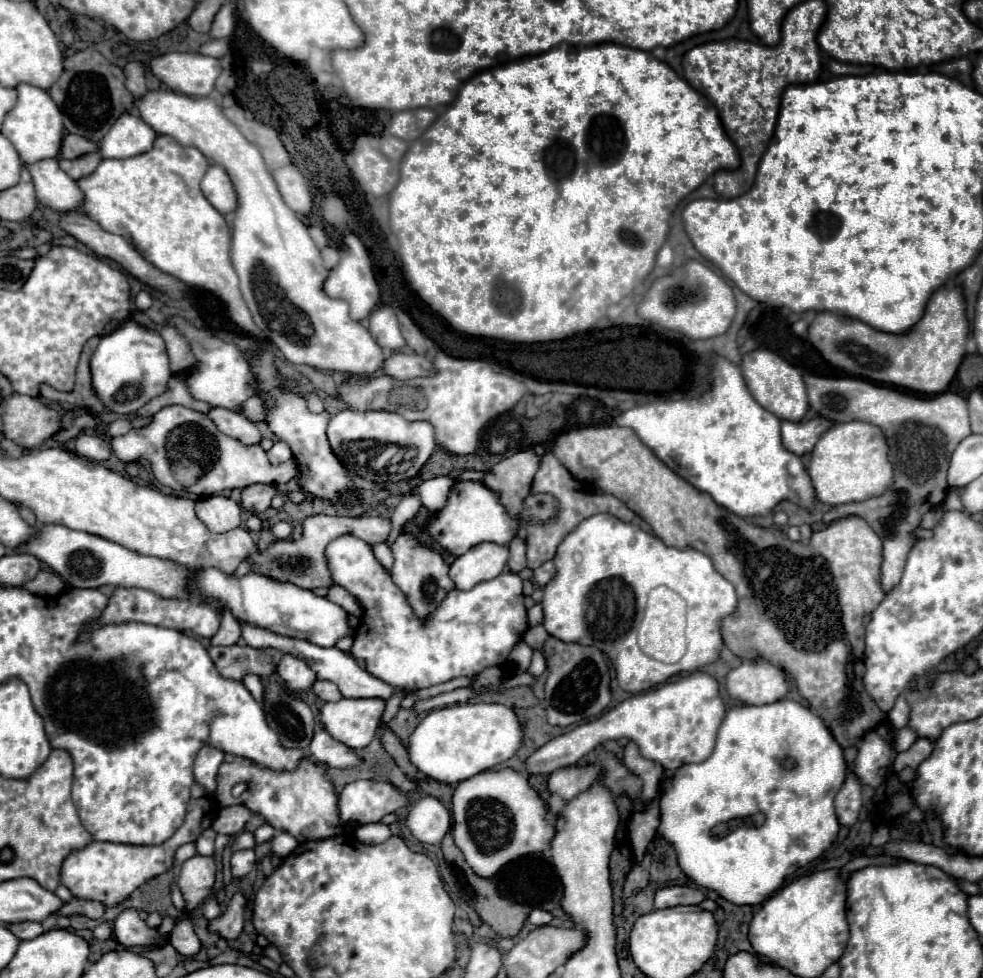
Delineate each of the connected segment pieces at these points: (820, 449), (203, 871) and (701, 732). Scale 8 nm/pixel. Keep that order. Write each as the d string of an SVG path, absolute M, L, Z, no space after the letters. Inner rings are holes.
M845 422L831 426L817 440L811 452L809 476L813 480L819 502L829 506L861 502L883 494L893 480L893 468L887 460L887 442L881 430L867 422Z
M199 854L185 860L179 866L177 884L183 892L187 912L191 912L199 904L203 904L203 900L211 894L211 888L215 884L215 872L217 872L217 868L215 868L213 858L199 856Z
M695 672L681 680L661 684L655 690L635 694L617 704L615 708L611 708L601 718L551 738L547 744L543 744L525 760L525 770L529 774L547 776L559 768L577 764L579 760L587 758L605 740L619 738L633 740L645 758L659 762L667 770L677 770L677 766L703 762L709 758L723 716L725 706L719 696L719 684L709 674Z

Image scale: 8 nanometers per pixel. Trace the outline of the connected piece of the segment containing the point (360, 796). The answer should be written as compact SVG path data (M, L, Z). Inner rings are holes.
M355 780L345 784L339 794L339 812L345 824L381 822L383 816L409 804L409 796L391 782Z

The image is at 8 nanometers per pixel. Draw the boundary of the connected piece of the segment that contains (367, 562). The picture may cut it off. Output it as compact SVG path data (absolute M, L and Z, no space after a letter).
M341 536L329 544L327 560L335 584L349 590L365 610L351 654L363 658L365 670L389 682L393 690L397 686L401 690L409 690L409 686L419 690L457 676L473 676L487 666L501 664L527 630L523 582L513 572L479 582L467 592L451 590L435 614L427 622L421 622L367 542L355 536Z

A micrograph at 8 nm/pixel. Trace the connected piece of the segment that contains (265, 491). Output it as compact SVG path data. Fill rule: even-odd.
M253 484L253 486L245 486L241 490L241 504L243 508L251 510L251 512L263 512L269 508L273 496L281 494L275 486L269 484Z

